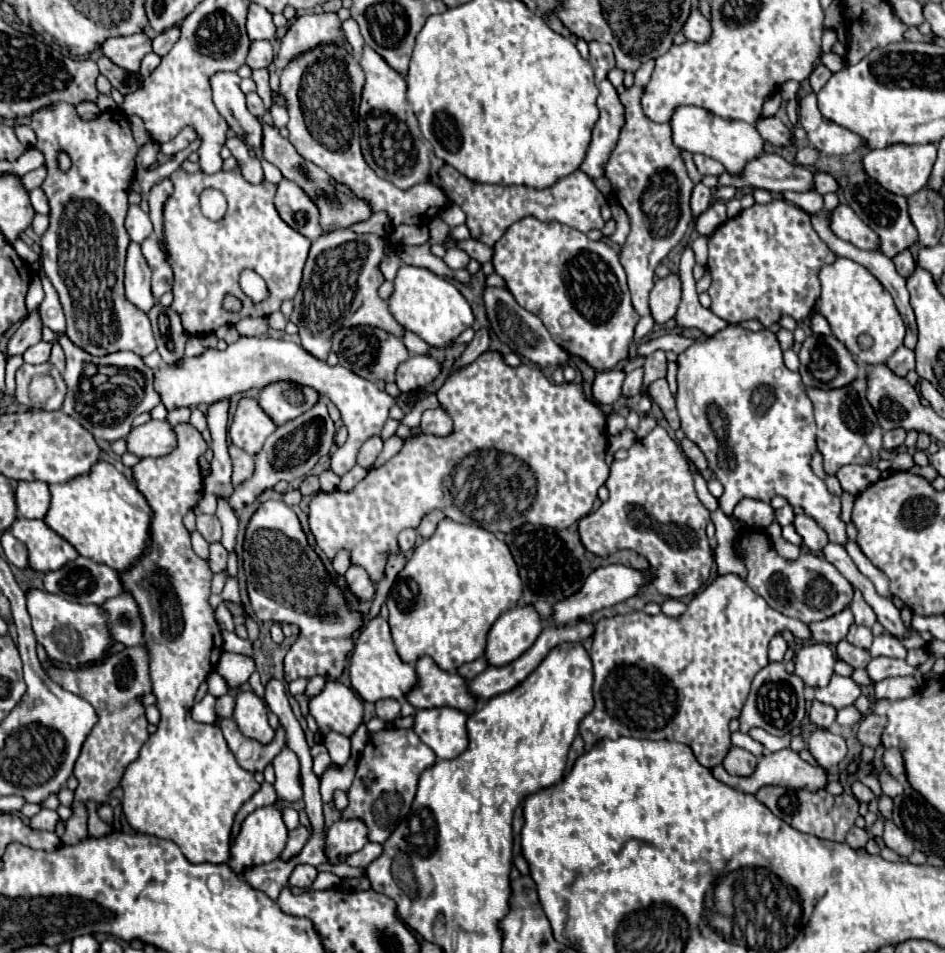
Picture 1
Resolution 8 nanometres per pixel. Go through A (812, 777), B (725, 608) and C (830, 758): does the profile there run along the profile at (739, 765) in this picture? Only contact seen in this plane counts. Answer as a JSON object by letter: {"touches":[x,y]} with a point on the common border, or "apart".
{"A":{"touches":[740,775]},"B":{"touches":[726,754]},"C":"apart"}

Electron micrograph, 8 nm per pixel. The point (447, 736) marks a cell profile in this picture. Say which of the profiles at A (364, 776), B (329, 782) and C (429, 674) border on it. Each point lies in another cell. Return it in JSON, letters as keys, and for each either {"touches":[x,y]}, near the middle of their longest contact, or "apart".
{"A":{"touches":[424,743]},"B":"apart","C":{"touches":[444,706]}}

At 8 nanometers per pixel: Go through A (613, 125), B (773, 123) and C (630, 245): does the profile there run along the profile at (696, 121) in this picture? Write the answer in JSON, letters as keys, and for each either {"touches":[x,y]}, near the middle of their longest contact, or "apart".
{"A":"apart","B":{"touches":[759,133]},"C":{"touches":[672,138]}}

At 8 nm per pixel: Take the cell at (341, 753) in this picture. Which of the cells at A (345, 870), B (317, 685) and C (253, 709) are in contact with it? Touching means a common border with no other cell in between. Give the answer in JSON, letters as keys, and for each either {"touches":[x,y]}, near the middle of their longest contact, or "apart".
{"A":"apart","B":"apart","C":"apart"}

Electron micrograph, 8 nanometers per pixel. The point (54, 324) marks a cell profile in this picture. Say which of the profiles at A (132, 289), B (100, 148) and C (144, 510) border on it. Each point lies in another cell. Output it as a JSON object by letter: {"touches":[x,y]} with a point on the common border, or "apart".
{"A":"apart","B":{"touches":[58,298]},"C":"apart"}

